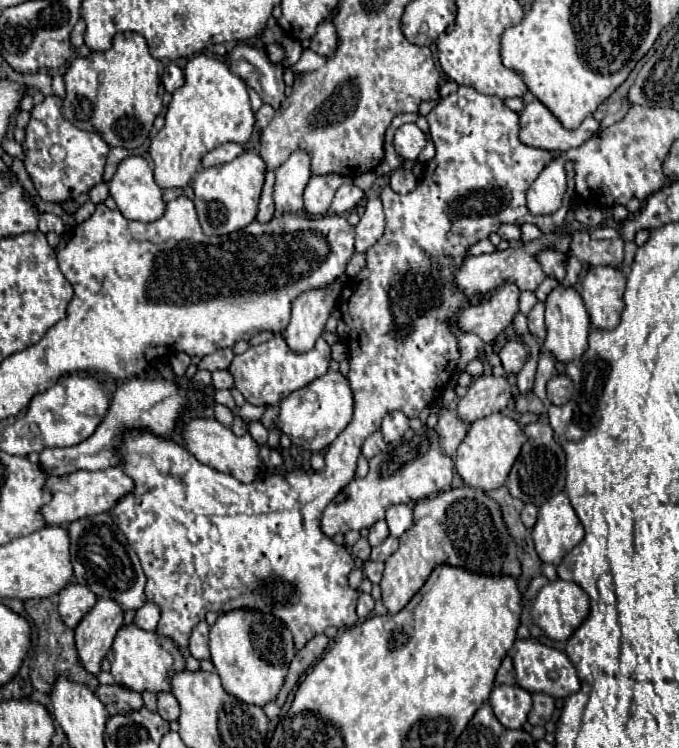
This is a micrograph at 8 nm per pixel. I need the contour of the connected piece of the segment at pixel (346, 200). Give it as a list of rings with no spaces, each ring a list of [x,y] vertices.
[[[347,182],[343,184],[337,192],[335,192],[335,198],[333,198],[333,204],[331,204],[331,212],[335,214],[347,214],[351,212],[363,198],[363,190],[357,188],[353,182]]]

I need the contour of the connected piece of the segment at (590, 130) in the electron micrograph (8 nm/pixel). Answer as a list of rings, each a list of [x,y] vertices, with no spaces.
[[[539,100],[527,104],[521,112],[521,142],[533,148],[543,148],[549,152],[565,152],[581,146],[587,138],[599,132],[599,122],[595,118],[585,118],[575,130],[563,128],[563,124],[543,106]]]

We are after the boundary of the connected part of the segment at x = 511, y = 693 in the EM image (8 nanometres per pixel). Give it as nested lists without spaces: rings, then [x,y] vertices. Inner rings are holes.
[[[497,686],[491,692],[491,708],[505,728],[523,728],[531,710],[531,694],[521,686]]]

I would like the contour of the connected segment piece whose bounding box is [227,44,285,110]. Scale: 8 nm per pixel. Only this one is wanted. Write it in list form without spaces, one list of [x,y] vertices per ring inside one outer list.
[[[237,44],[227,52],[229,70],[237,74],[249,88],[253,88],[261,100],[275,110],[285,100],[285,82],[281,64],[273,64],[265,50],[249,44]]]

